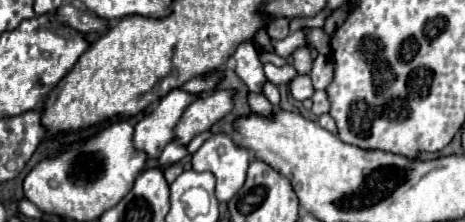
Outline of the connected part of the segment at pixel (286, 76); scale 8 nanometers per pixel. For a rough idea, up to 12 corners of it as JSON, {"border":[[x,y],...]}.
{"border":[[292,64],[276,68],[264,66],[264,74],[274,84],[288,84],[298,72]]}

